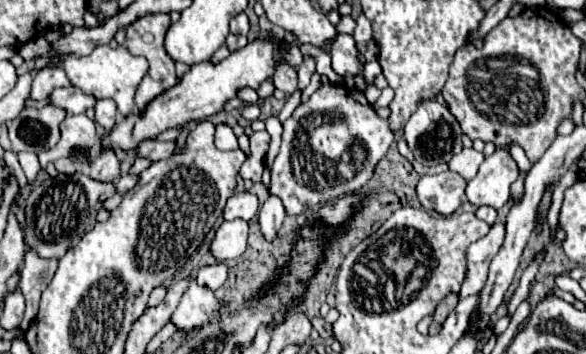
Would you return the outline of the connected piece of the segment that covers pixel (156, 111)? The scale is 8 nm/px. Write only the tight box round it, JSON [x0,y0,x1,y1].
[100,37,282,153]

